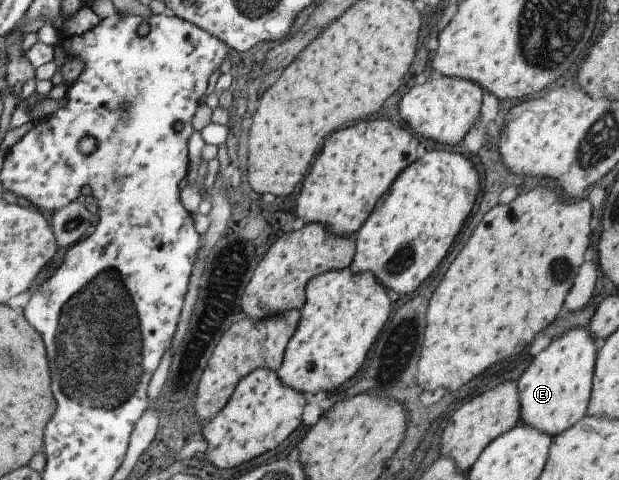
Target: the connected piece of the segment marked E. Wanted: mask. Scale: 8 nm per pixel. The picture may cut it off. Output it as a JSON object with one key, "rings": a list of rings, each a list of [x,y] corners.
{"rings":[[[581,324],[553,340],[533,357],[516,381],[519,401],[517,424],[555,437],[583,418],[590,399],[592,370],[598,346],[599,343],[590,335],[586,325]]]}

